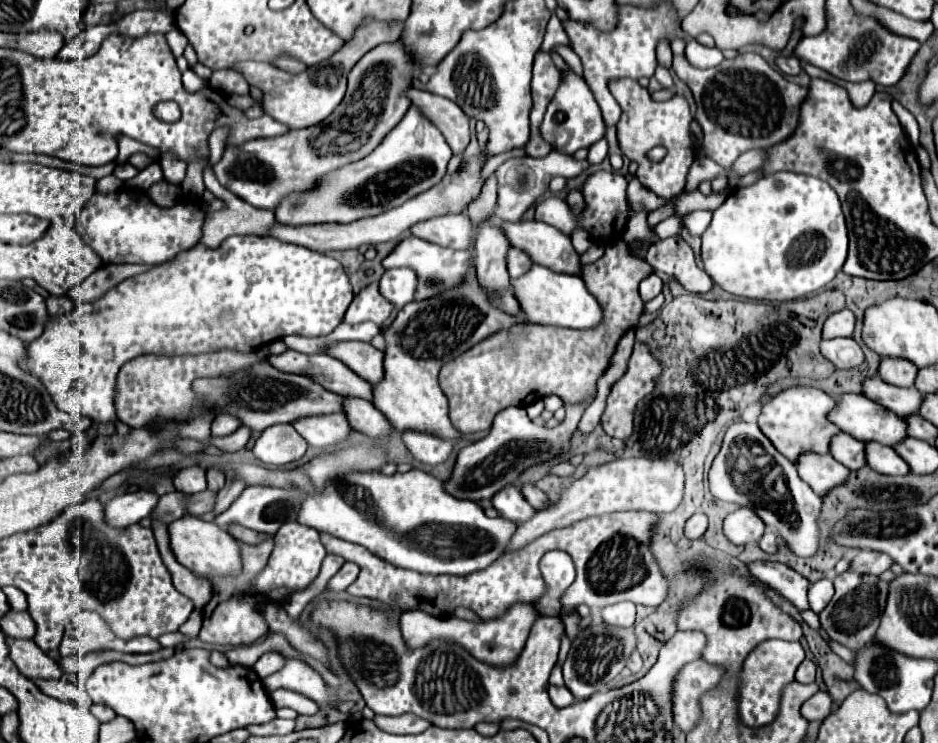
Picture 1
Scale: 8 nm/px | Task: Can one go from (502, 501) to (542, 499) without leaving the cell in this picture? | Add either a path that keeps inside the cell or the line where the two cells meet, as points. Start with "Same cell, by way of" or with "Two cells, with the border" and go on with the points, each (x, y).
Two cells, with the border (519, 487), (522, 496), (524, 496), (524, 498), (526, 498), (526, 500), (537, 511)

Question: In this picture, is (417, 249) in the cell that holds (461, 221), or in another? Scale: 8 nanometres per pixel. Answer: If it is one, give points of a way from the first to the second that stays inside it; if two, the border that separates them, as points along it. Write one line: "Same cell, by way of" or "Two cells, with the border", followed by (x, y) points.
Two cells, with the border (408, 234), (421, 238), (422, 240), (426, 240), (426, 242), (433, 242), (438, 246), (453, 248), (454, 250), (472, 250)

